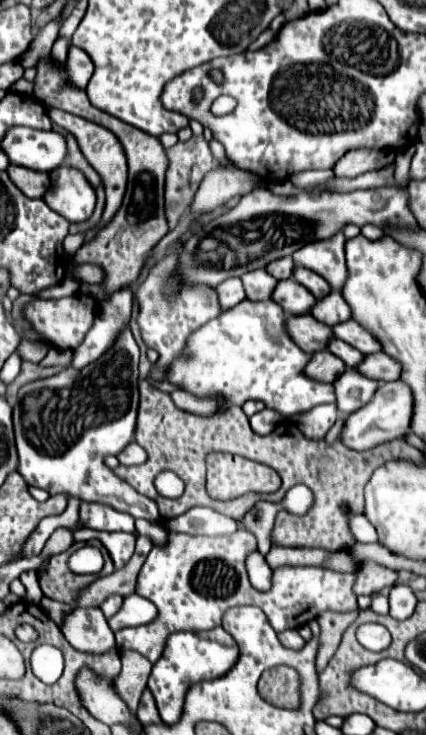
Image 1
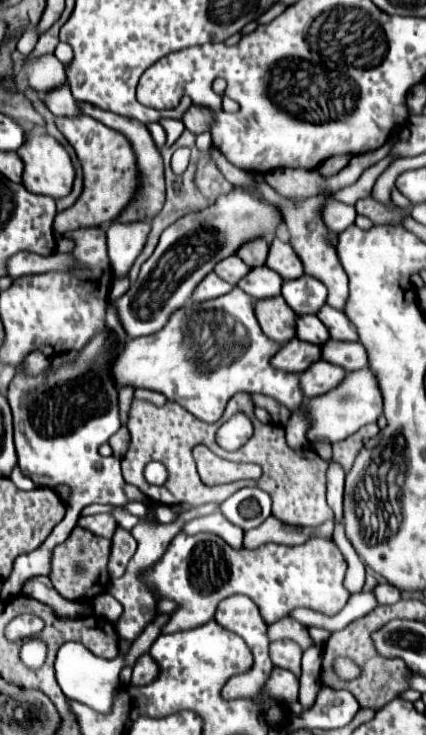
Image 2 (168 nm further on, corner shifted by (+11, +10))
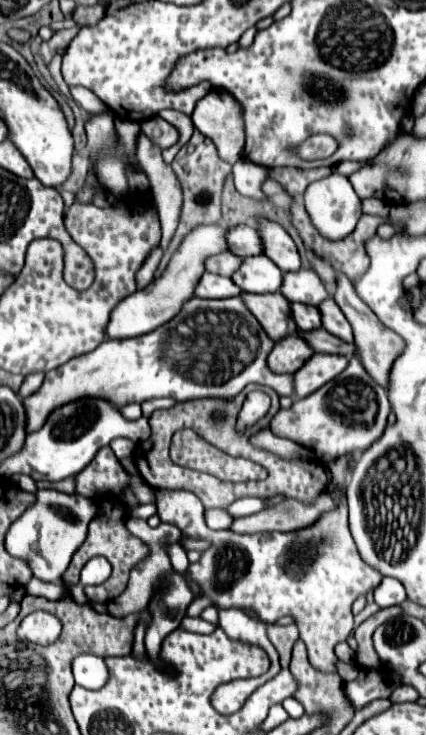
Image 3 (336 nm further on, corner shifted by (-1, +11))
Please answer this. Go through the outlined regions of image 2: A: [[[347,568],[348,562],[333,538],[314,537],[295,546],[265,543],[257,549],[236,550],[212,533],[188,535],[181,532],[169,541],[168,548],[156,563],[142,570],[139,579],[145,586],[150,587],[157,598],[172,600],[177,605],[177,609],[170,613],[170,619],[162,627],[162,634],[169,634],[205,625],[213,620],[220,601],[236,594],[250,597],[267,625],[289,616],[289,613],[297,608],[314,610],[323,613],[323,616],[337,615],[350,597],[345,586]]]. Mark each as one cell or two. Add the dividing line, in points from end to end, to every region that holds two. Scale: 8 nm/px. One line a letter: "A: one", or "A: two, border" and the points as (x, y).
A: one

